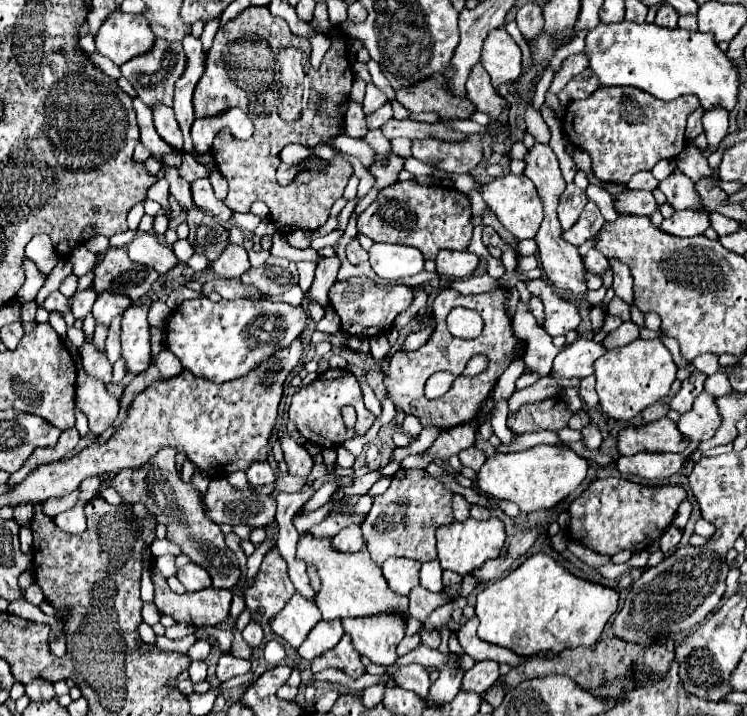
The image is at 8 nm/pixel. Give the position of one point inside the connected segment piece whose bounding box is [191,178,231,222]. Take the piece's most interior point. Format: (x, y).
(202, 191)

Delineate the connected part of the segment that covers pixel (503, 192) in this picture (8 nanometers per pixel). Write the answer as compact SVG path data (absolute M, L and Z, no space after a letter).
M410 156L404 158L404 169L413 174L414 176L435 176L436 178L449 178L455 180L455 188L465 192L465 194L471 194L471 192L479 192L483 196L483 200L487 202L487 206L495 212L495 216L499 218L499 222L517 238L517 240L525 240L525 238L535 238L537 234L537 226L541 224L541 214L543 214L543 206L541 206L541 200L537 196L537 190L533 186L533 182L525 176L525 174L507 174L507 176L499 176L487 184L481 184L477 182L471 174L455 174L443 172L437 170L428 164L425 164L414 157Z

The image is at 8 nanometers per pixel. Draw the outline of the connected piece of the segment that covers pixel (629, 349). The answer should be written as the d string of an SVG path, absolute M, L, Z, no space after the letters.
M659 338L655 340L633 340L627 346L607 350L605 356L601 356L595 362L595 378L597 378L597 394L601 412L615 420L631 420L637 416L643 408L655 404L657 400L665 398L669 394L669 388L675 380L677 366L671 358L671 352L663 346Z

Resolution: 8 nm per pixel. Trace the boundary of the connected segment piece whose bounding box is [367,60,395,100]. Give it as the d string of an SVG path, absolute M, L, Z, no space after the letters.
M369 60L367 62L367 68L369 68L369 72L371 72L371 78L373 78L373 84L379 88L379 90L383 90L387 96L389 96L389 100L395 100L395 94L393 94L393 88L391 88L391 84L389 84L389 80L385 78L385 74L381 72L381 68L379 68L379 64L375 64L375 60Z

